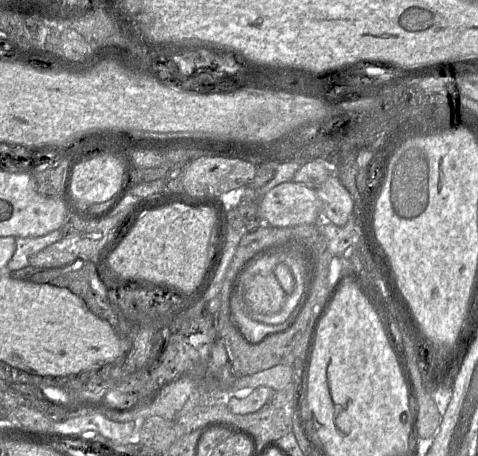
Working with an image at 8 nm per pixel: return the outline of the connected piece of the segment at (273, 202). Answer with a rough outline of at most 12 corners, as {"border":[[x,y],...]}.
{"border":[[293,181],[257,196],[259,217],[272,227],[317,224],[316,189]]}

